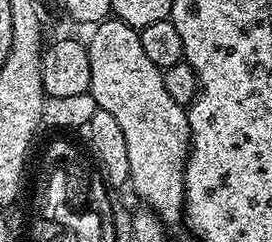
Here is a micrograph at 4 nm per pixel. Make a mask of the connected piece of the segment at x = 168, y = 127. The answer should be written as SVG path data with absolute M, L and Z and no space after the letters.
M108 18L97 24L88 38L88 62L92 65L92 81L88 94L98 102L120 125L124 133L124 142L128 145L128 165L130 178L128 187L131 187L145 206L153 211L163 224L182 223L186 206L186 190L184 189L184 173L186 159L190 155L190 122L186 116L187 108L176 105L172 101L168 89L164 89L163 68L152 65L152 61L144 54L144 45L140 45L139 28L129 27L124 21Z

